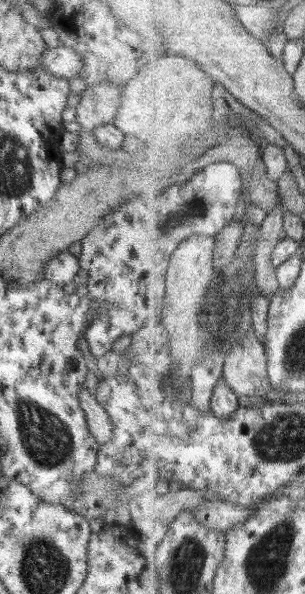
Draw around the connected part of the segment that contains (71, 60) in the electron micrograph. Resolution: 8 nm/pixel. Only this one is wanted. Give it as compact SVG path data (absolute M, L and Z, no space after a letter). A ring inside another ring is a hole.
M65 46L47 47L40 57L41 68L46 73L70 80L82 72L82 57Z

